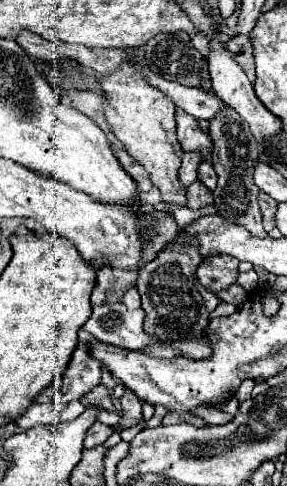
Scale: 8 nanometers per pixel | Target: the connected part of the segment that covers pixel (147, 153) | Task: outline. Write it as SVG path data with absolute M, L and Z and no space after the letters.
M122 63L122 67L102 77L100 81L102 91L108 95L106 105L106 121L114 135L124 143L128 153L150 173L152 183L162 191L164 201L170 205L184 205L184 189L178 183L178 167L182 161L182 147L176 141L176 123L174 123L174 111L176 105L164 97L160 91L150 87L142 75L128 63Z

